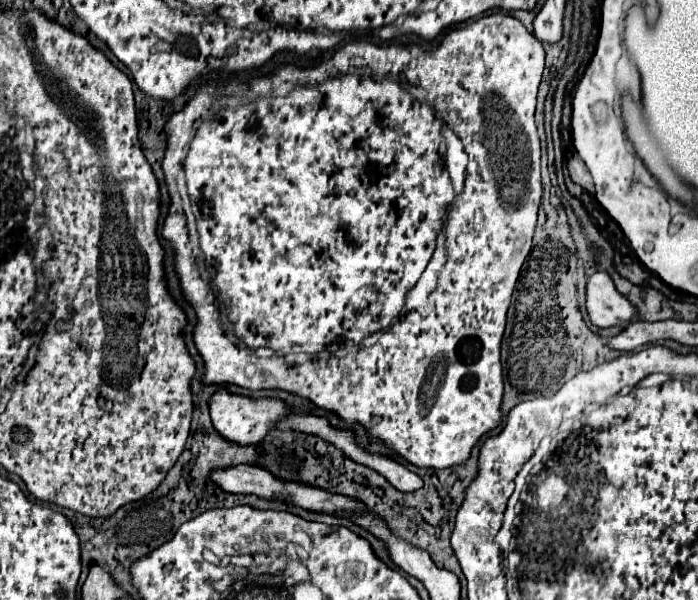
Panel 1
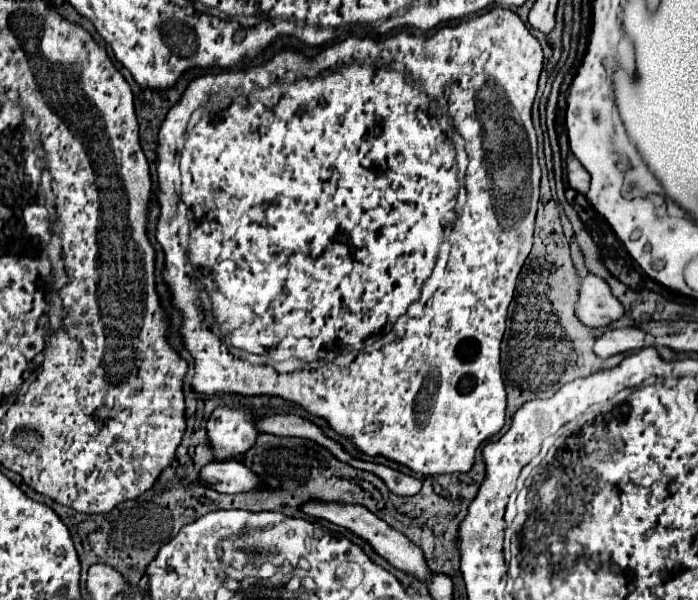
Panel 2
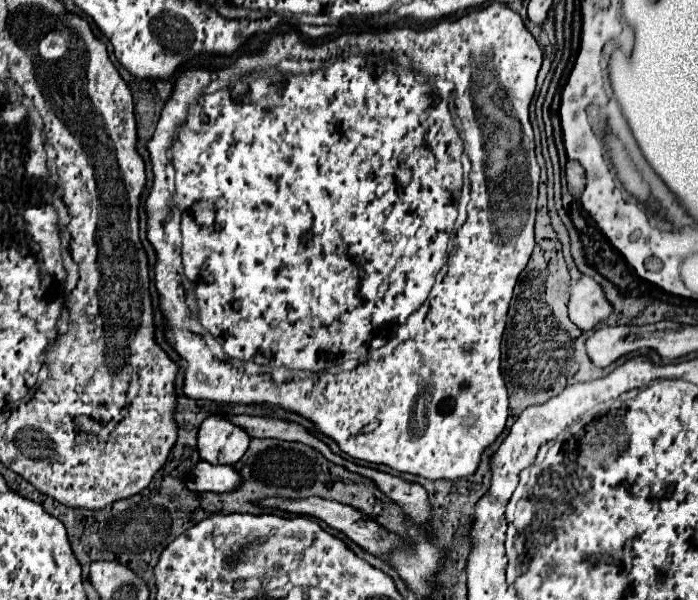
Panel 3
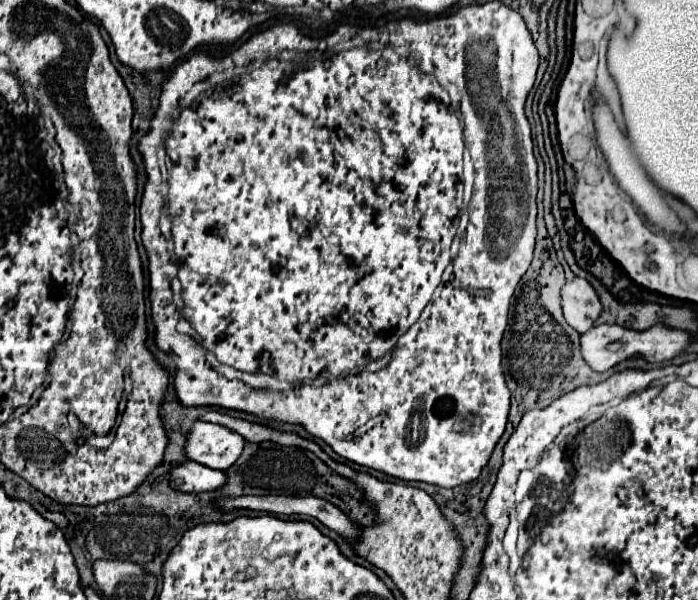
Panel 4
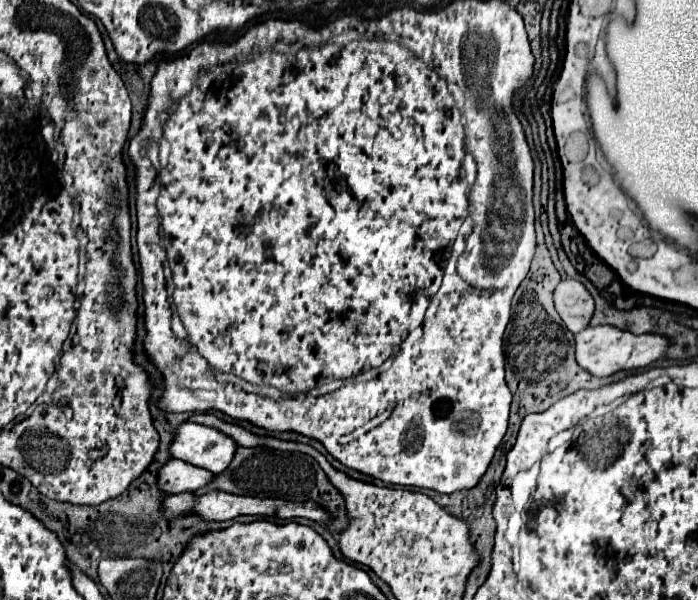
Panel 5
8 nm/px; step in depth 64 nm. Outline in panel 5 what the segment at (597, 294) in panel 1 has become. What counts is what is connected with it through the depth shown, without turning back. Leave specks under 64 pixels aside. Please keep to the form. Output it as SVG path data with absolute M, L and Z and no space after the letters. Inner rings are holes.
M562 280L554 292L554 304L570 332L582 332L588 328L594 316L594 298L580 280Z

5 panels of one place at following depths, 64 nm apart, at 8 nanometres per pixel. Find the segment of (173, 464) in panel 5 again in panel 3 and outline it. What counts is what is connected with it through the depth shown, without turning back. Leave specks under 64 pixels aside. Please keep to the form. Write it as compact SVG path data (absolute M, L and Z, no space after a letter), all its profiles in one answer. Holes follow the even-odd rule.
M200 462L192 470L192 478L188 480L188 486L198 492L234 492L242 484L240 472L236 472L234 466L230 464L206 464Z

